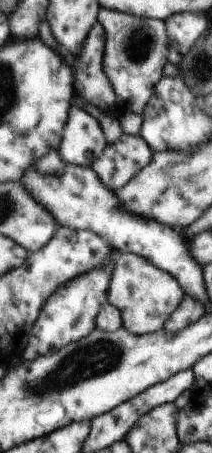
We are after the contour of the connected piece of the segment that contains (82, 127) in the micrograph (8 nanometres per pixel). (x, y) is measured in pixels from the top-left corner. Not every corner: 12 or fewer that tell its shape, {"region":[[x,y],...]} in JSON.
{"region":[[71,103],[58,152],[89,167],[108,143],[97,118]]}

